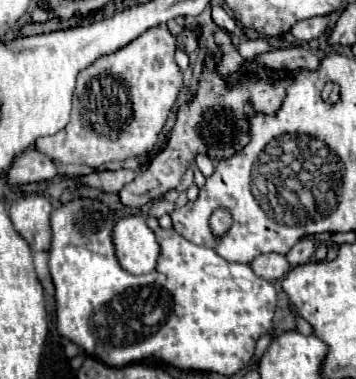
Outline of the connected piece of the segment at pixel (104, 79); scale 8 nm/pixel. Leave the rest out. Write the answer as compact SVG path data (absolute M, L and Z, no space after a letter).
M166 25L152 27L150 31L144 31L138 39L130 41L126 47L98 57L92 65L82 69L76 79L76 89L72 95L72 115L70 123L48 137L36 139L36 149L50 157L54 165L58 167L58 175L66 177L78 177L88 175L88 171L100 171L100 169L124 169L124 167L142 167L152 153L158 133L162 131L166 117L170 109L176 103L178 91L182 87L182 71L174 61L176 51L176 37L168 31Z

